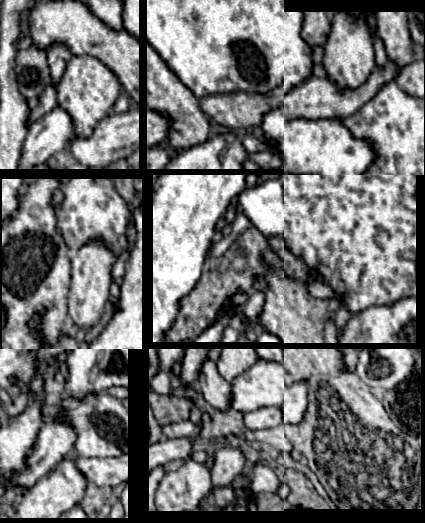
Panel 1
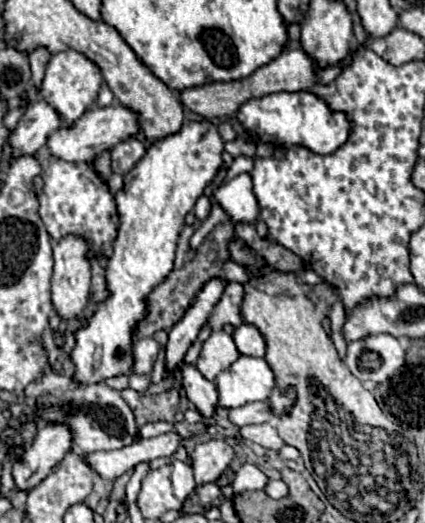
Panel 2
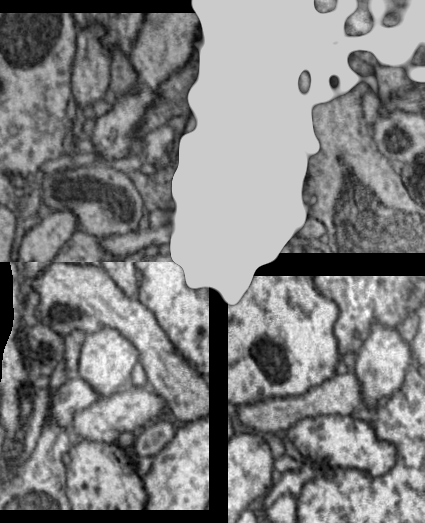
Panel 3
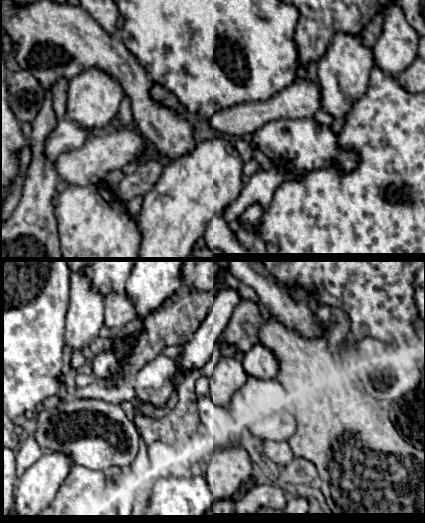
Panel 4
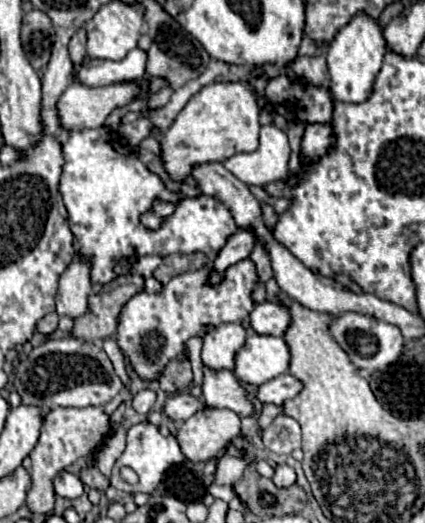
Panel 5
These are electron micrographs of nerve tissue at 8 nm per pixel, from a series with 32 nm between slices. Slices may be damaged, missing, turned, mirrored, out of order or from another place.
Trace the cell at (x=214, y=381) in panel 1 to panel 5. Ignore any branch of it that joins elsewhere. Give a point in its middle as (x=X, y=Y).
(x=222, y=390)

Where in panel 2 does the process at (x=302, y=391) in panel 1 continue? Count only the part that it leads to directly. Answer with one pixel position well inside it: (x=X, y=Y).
(x=281, y=402)

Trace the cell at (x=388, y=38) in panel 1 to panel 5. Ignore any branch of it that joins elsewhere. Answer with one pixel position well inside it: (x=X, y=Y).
(x=406, y=33)

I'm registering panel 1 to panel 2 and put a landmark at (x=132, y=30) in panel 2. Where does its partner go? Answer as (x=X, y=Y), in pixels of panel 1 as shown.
(x=159, y=37)

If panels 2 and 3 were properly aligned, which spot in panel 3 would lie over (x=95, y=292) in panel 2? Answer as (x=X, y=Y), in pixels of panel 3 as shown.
(x=115, y=76)

